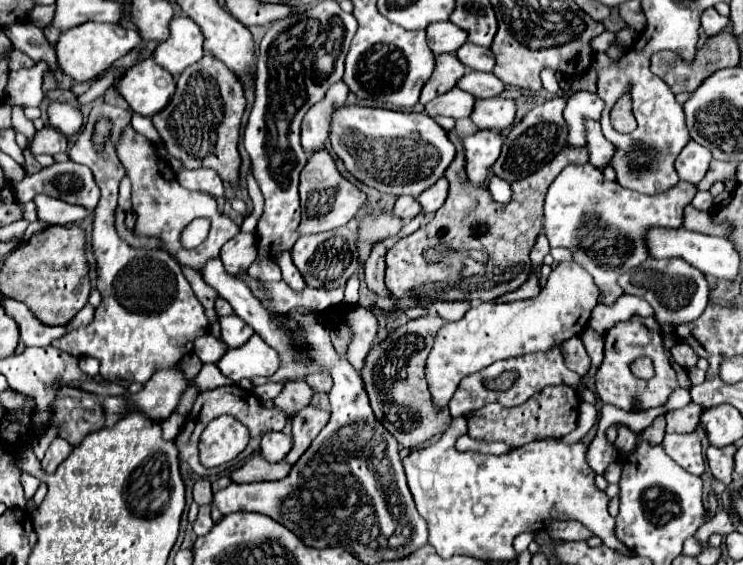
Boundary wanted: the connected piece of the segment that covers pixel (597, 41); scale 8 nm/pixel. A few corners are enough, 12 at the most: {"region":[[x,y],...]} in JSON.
{"region":[[610,31],[596,35],[590,41],[594,51],[606,51],[614,35]]}

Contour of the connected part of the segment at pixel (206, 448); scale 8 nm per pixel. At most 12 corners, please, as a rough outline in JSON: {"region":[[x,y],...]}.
{"region":[[232,417],[210,421],[200,461],[218,467],[248,445],[246,427]]}

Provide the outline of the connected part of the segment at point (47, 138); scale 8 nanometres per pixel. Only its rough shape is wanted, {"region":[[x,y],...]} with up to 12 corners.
{"region":[[58,129],[36,131],[30,143],[34,155],[66,151],[68,139]]}

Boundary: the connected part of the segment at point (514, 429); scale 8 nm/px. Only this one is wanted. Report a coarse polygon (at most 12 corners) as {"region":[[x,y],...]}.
{"region":[[546,387],[466,417],[470,437],[522,447],[578,427],[578,393]]}

